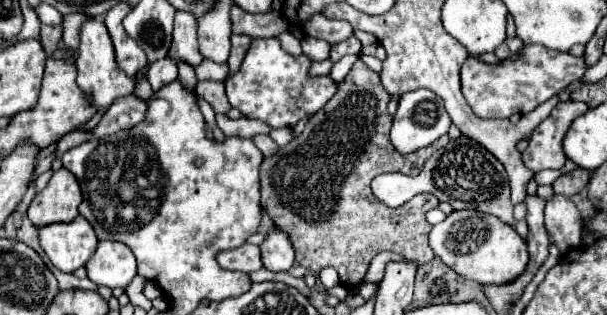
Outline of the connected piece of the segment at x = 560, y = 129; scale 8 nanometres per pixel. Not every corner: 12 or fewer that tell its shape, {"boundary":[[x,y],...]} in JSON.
{"boundary":[[563,101],[521,153],[531,171],[561,169],[563,137],[589,107]]}

